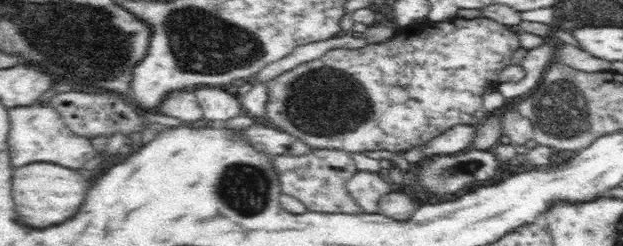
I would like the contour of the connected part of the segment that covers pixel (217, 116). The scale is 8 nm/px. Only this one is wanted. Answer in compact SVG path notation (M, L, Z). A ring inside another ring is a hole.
M224 88L199 89L196 99L203 112L203 118L219 125L226 120L246 115L243 111L240 96Z

